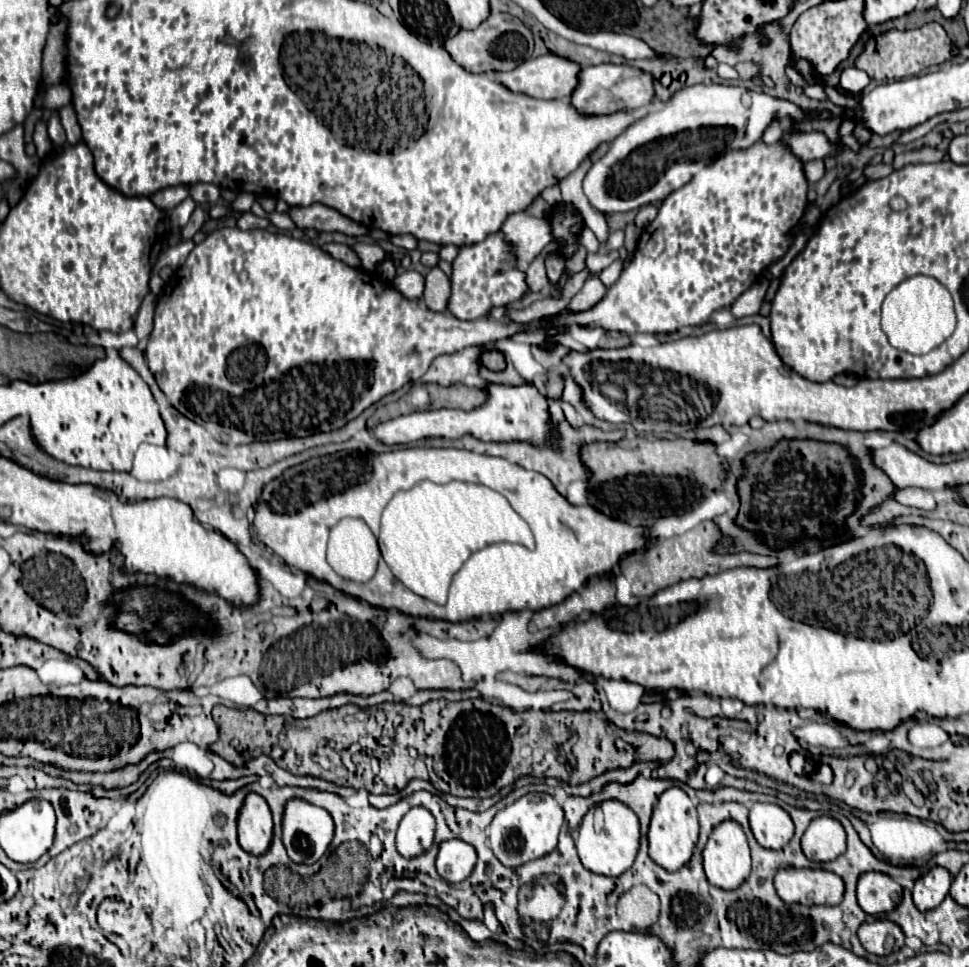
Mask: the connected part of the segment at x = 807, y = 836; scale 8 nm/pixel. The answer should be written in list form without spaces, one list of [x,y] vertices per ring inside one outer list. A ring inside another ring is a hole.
[[[816,817],[804,831],[800,845],[810,861],[826,863],[844,853],[846,833],[834,817]]]

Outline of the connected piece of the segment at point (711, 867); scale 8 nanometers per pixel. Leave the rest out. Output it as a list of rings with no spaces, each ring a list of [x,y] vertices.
[[[724,821],[712,831],[702,855],[706,877],[714,887],[736,889],[750,875],[750,847],[734,821]]]

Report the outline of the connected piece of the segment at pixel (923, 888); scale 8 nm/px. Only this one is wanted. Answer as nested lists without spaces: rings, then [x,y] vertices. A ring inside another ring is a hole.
[[[934,867],[914,883],[914,905],[920,911],[936,909],[950,891],[952,875],[944,867]]]

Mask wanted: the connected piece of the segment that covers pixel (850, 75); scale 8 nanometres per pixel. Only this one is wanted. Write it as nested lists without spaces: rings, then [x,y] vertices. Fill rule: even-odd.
[[[844,69],[840,75],[840,87],[854,95],[860,95],[868,83],[870,83],[870,77],[860,69]]]

